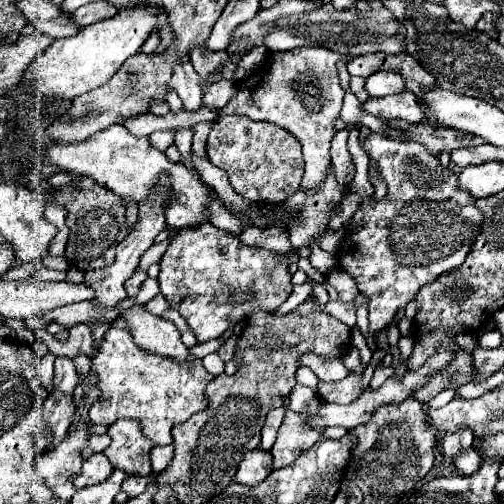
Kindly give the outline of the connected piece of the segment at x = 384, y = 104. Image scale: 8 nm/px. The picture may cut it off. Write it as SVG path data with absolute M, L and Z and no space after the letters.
M402 91L384 99L368 99L364 103L364 109L370 115L380 117L384 121L396 119L396 117L406 119L408 123L424 121L424 107L416 99L416 95L412 95L412 91Z

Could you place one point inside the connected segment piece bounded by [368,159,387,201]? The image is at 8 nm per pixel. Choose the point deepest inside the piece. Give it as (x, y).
(379, 185)

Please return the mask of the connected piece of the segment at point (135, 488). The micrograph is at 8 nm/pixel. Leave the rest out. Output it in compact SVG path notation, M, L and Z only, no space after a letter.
M151 474L145 477L130 475L130 477L122 483L122 491L126 491L128 497L138 497L138 495L146 489L146 485L148 485L151 480L156 483L157 475L153 474L152 478Z

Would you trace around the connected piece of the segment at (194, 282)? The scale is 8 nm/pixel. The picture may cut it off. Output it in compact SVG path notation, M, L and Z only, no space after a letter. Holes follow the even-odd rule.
M204 223L200 227L180 229L172 237L160 259L158 283L162 295L171 307L180 311L198 343L204 343L218 339L232 323L242 321L248 311L278 309L292 293L290 277L292 273L288 271L288 263L278 261L272 251L248 247L240 243L236 235ZM234 289L256 291L256 299L252 299L252 303L244 303L244 307L232 307L228 303L228 295L232 295Z

